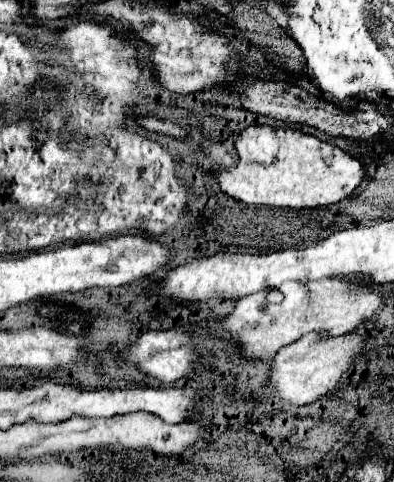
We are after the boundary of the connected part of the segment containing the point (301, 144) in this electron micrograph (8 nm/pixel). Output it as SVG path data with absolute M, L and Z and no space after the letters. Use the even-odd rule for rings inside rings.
M269 125L247 127L235 141L239 163L233 169L217 171L215 177L227 195L271 207L319 207L349 197L363 179L361 163L339 147L325 143L299 129L275 129Z

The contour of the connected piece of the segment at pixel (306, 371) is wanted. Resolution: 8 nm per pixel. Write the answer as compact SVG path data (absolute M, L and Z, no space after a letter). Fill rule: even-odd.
M349 333L341 337L325 337L325 335L305 335L291 345L285 345L271 361L271 369L265 379L265 387L271 391L273 397L293 403L293 405L307 405L319 399L321 395L333 391L341 375L351 367L355 357L363 351L363 337L359 333Z

